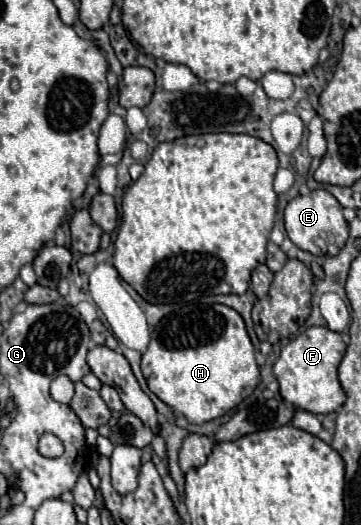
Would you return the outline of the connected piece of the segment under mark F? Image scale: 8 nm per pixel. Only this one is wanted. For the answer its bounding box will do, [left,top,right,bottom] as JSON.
[273,326,345,416]

